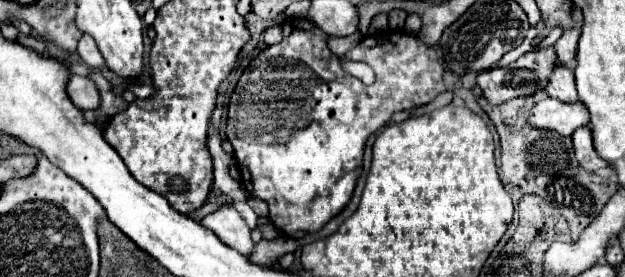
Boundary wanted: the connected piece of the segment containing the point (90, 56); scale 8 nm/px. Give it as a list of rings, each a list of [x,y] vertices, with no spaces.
[[[84,34],[84,36],[80,38],[80,42],[78,42],[78,54],[80,54],[80,58],[82,58],[90,68],[100,68],[100,66],[104,66],[104,58],[102,58],[102,54],[98,52],[96,42],[94,42],[92,36],[88,36],[88,34]]]

